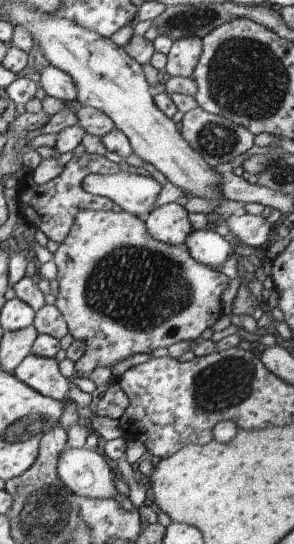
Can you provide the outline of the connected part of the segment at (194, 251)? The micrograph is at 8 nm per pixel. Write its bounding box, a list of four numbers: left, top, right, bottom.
[185,227,234,270]

